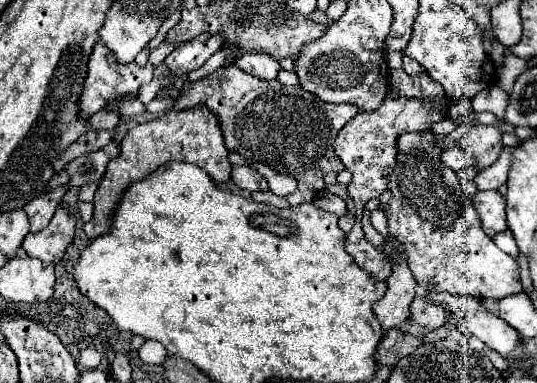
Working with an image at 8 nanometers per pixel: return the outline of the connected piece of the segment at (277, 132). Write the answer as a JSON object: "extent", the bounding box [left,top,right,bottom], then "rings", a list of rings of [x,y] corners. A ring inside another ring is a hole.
{"extent":[175,65,359,209],"rings":[[[237,65],[221,67],[199,81],[185,81],[175,101],[175,109],[181,111],[191,107],[207,107],[217,115],[229,151],[237,151],[249,161],[261,161],[273,171],[297,179],[299,187],[289,197],[277,197],[271,191],[251,193],[253,201],[283,209],[313,201],[325,189],[325,173],[339,173],[345,169],[343,163],[335,159],[333,143],[341,127],[359,113],[355,105],[325,103],[303,87],[285,87],[279,81],[261,81]]]}

